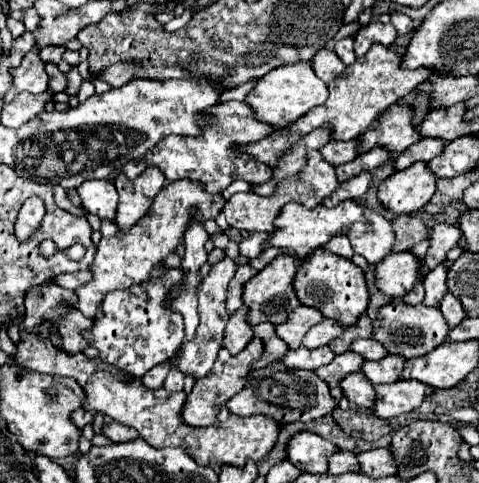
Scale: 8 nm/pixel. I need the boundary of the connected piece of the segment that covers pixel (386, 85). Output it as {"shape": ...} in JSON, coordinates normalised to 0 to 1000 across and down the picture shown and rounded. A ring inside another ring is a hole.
{"shape":[[[791,91],[779,95],[770,104],[770,112],[762,112],[758,120],[745,120],[741,133],[724,137],[720,149],[708,153],[687,174],[687,203],[683,203],[678,219],[674,215],[662,219],[658,228],[641,232],[633,244],[612,253],[608,261],[599,261],[591,269],[574,269],[566,282],[549,286],[541,294],[528,294],[516,302],[495,302],[495,306],[532,323],[532,331],[541,331],[541,335],[570,344],[595,306],[616,302],[616,294],[624,294],[624,286],[633,286],[637,277],[653,273],[658,265],[666,265],[674,257],[687,257],[695,265],[695,290],[749,286],[758,269],[779,261],[783,244],[791,244],[791,236],[800,236],[800,228],[829,215],[841,199],[862,190],[879,170],[887,170],[908,149],[900,141],[841,145],[837,133],[841,133],[841,112],[833,112],[820,95],[791,95]]]}

